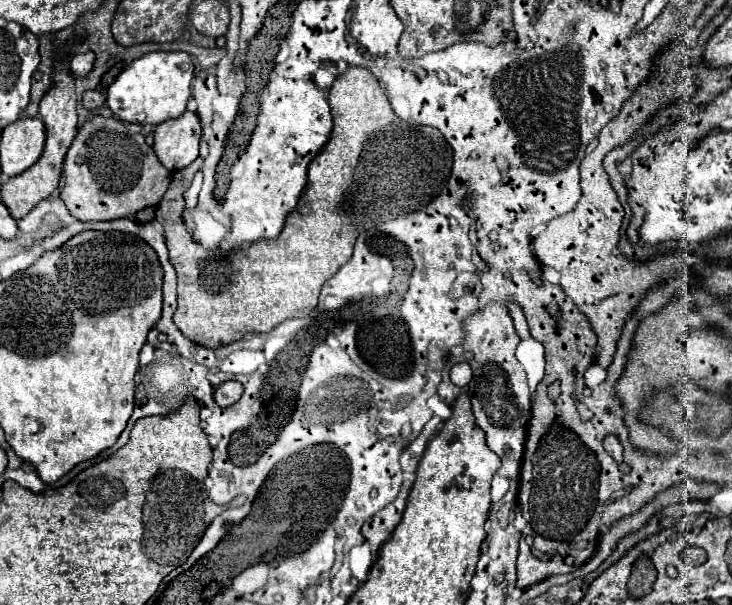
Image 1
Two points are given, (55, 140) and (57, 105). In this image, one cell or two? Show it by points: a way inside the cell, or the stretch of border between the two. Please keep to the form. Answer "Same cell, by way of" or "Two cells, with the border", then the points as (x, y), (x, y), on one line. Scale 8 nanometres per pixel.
Same cell, by way of (61, 123)

